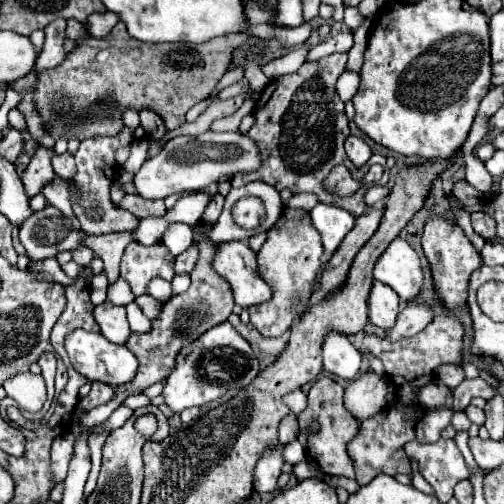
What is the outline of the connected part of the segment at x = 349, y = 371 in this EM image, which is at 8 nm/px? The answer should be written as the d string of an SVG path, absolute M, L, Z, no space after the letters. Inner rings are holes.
M332 332L326 336L322 358L324 358L324 370L336 374L338 378L354 380L360 372L362 354L350 344L350 340L344 334Z

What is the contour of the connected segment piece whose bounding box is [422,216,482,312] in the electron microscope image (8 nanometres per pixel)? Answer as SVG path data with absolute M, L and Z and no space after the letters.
M430 218L424 226L424 236L422 236L422 248L426 258L430 260L432 272L434 272L434 286L436 292L442 300L442 304L448 306L450 312L460 308L466 302L466 290L468 290L468 280L474 270L480 268L482 260L472 242L466 238L460 226L452 226L446 218Z

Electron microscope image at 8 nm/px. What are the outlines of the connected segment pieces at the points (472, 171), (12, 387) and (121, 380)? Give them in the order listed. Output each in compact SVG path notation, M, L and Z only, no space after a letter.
M472 152L464 154L464 162L466 162L466 180L468 180L468 184L472 188L480 190L480 192L488 192L494 184L494 178L484 168L484 164L480 164L480 160L476 160L476 156Z
M32 372L8 378L4 382L4 390L10 398L14 398L18 402L18 406L22 410L28 410L28 412L38 412L46 400L44 378L36 376Z
M74 330L70 336L66 336L66 352L74 370L80 372L90 382L102 382L102 384L116 388L116 386L132 382L138 372L136 356L124 344L112 344L110 340L104 340L102 334Z

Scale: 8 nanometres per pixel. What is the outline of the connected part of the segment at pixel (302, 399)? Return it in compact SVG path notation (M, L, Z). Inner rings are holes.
M294 390L294 392L290 392L290 394L286 394L284 396L284 404L290 408L290 412L294 414L294 416L298 416L300 412L304 412L304 408L306 408L306 394L302 392L302 390Z

